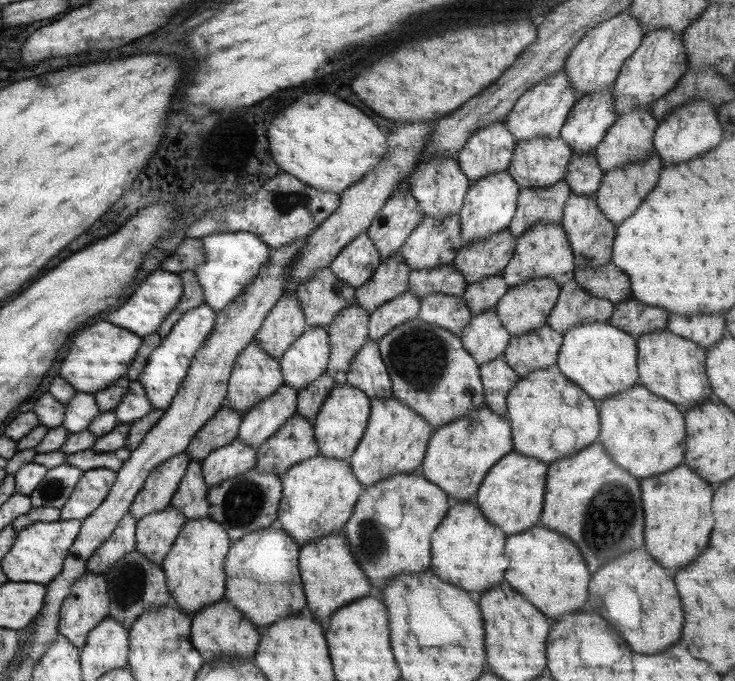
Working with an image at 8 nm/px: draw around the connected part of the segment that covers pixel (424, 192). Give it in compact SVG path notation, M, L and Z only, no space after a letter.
M455 156L427 159L424 164L414 168L409 179L409 191L417 201L421 214L429 217L445 217L461 210L465 193L469 188L469 179L459 169Z

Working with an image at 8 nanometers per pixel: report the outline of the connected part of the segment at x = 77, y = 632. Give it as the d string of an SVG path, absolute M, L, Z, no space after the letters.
M85 570L84 574L80 578L77 578L77 581L71 586L69 595L61 603L61 607L59 607L57 632L67 638L67 641L75 646L79 652L80 648L85 645L89 630L105 619L108 606L107 582L104 576Z

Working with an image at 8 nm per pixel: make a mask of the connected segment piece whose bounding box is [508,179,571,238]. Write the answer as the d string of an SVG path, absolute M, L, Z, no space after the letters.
M563 179L551 186L519 188L517 208L509 223L509 233L517 238L539 221L560 222L570 193L571 189Z

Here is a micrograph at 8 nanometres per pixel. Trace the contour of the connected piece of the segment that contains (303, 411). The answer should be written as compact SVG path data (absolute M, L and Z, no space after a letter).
M324 372L323 375L317 377L317 380L309 383L305 388L297 389L296 412L313 424L318 410L333 387L333 379Z

